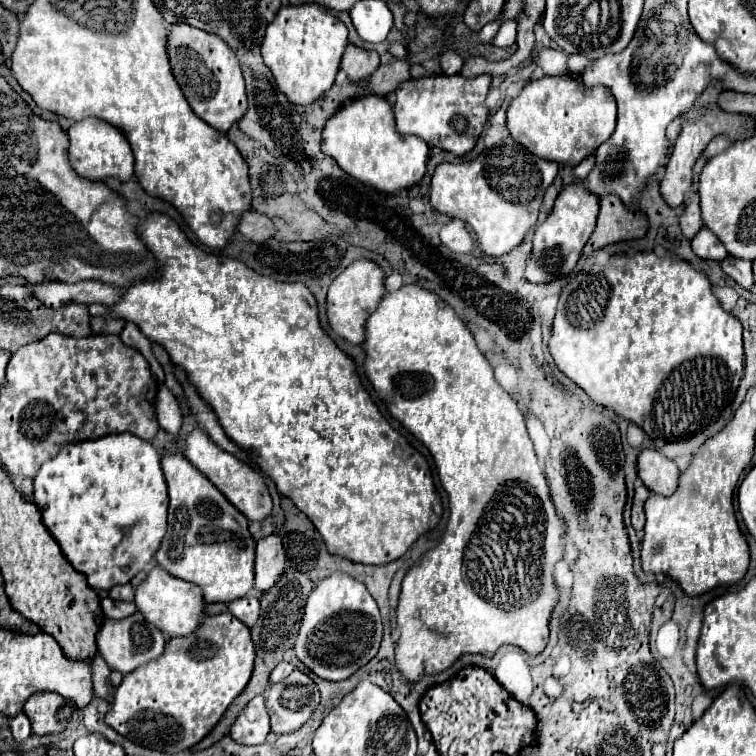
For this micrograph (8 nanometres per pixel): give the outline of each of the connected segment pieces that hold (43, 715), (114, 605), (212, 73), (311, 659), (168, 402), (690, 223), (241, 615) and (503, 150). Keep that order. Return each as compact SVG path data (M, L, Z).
M34 693L24 705L24 713L36 735L62 733L76 723L74 703L64 701L64 697L56 693Z
M110 597L102 599L100 607L102 607L104 617L108 617L108 619L124 619L136 611L134 603L120 603L120 601L112 601Z
M186 23L170 25L168 31L166 51L174 79L178 81L184 97L200 119L204 119L216 131L226 133L230 125L244 117L248 109L244 75L238 65L236 53L216 33L208 33Z
M336 571L318 581L310 593L294 651L314 675L328 681L342 681L378 653L380 639L382 621L374 597L352 575Z
M166 385L160 387L158 397L156 397L156 415L160 427L170 433L170 435L180 435L182 433L182 411L176 401L176 397L170 393Z
M692 199L686 205L686 211L680 217L680 227L682 227L684 237L688 237L688 239L692 239L704 227L702 217L700 217L700 203L696 199Z
M246 595L242 599L236 599L228 605L228 611L238 617L244 625L248 627L254 627L256 619L258 619L258 613L260 613L260 601L256 595Z
M508 137L474 161L438 165L430 183L430 205L438 213L464 221L474 231L480 251L498 259L520 245L524 235L536 225L542 197L556 173L558 165L554 161L534 157Z

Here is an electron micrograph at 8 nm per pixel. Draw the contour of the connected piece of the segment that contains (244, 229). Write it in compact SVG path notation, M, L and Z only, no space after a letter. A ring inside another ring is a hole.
M256 211L242 213L240 223L238 223L236 229L238 229L240 235L244 235L246 239L256 241L256 243L262 243L262 241L266 241L266 239L270 239L274 235L272 221L266 215L256 213Z

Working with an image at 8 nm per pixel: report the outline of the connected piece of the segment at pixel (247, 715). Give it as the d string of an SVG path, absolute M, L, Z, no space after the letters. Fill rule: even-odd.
M254 697L244 713L240 713L240 717L236 719L236 725L232 725L230 735L234 737L234 741L244 743L244 745L260 745L268 739L270 735L270 715L266 709L266 701L264 697Z

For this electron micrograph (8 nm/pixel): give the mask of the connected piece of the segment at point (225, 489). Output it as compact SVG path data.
M194 427L194 431L184 435L184 451L182 455L200 471L204 473L224 495L226 499L240 509L250 521L262 521L270 511L272 511L272 497L268 491L268 485L264 483L264 477L258 469L254 469L252 465L240 461L236 455L226 453L224 449L220 449L210 437L208 433L200 427Z

